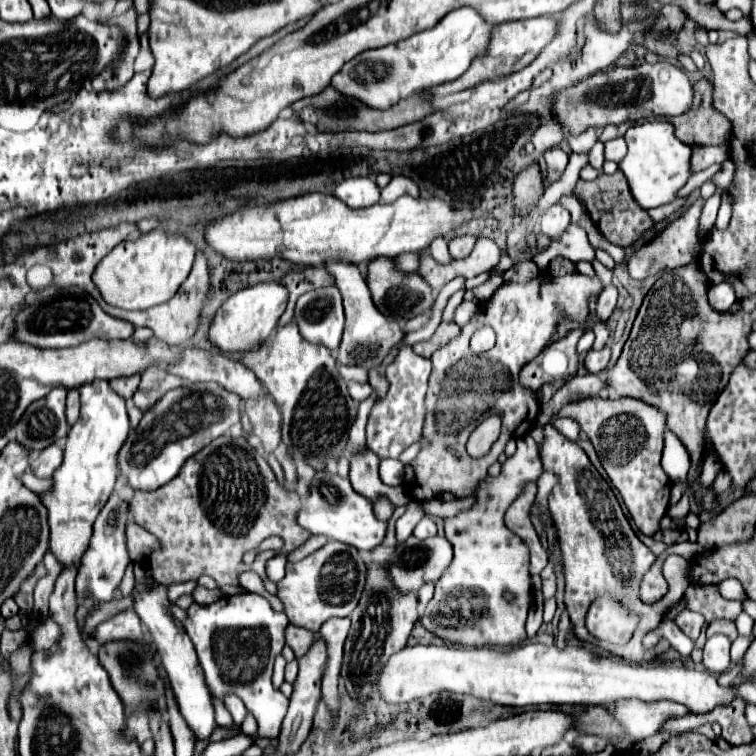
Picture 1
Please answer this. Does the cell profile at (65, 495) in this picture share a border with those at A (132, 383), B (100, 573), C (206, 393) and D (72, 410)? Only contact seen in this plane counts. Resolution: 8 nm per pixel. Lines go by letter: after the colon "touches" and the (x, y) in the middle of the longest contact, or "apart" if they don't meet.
A: touches (117, 392)
B: touches (92, 528)
C: touches (118, 453)
D: touches (80, 408)

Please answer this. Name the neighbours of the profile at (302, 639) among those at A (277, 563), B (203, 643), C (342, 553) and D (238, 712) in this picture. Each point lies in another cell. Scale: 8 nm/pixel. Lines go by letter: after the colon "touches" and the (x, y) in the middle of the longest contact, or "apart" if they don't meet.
A: apart
B: touches (283, 634)
C: touches (302, 627)
D: apart

